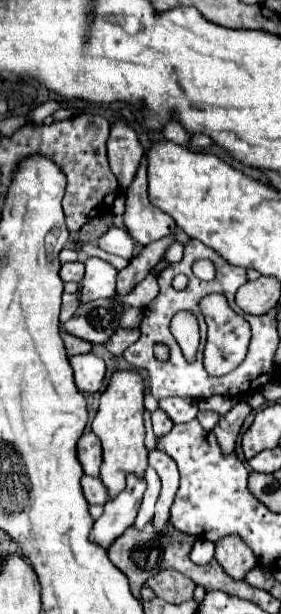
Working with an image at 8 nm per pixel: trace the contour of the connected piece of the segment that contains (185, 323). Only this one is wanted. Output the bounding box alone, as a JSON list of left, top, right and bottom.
[170,311,200,362]

